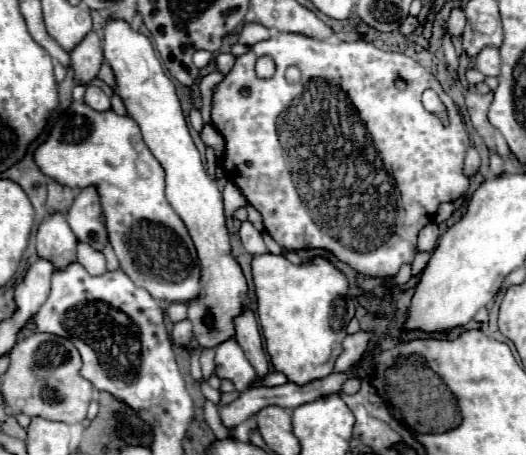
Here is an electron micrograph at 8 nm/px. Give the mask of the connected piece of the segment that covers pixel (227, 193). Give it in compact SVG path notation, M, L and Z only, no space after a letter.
M227 181L225 183L225 189L223 189L223 203L225 203L225 215L227 215L227 225L231 225L231 219L233 219L233 213L239 209L239 207L247 207L247 199L243 197L241 189Z

